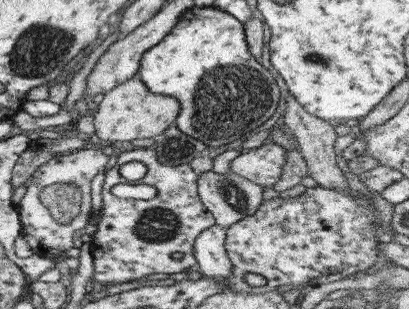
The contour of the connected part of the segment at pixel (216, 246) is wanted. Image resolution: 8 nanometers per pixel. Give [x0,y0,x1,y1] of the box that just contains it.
[192,224,232,285]

